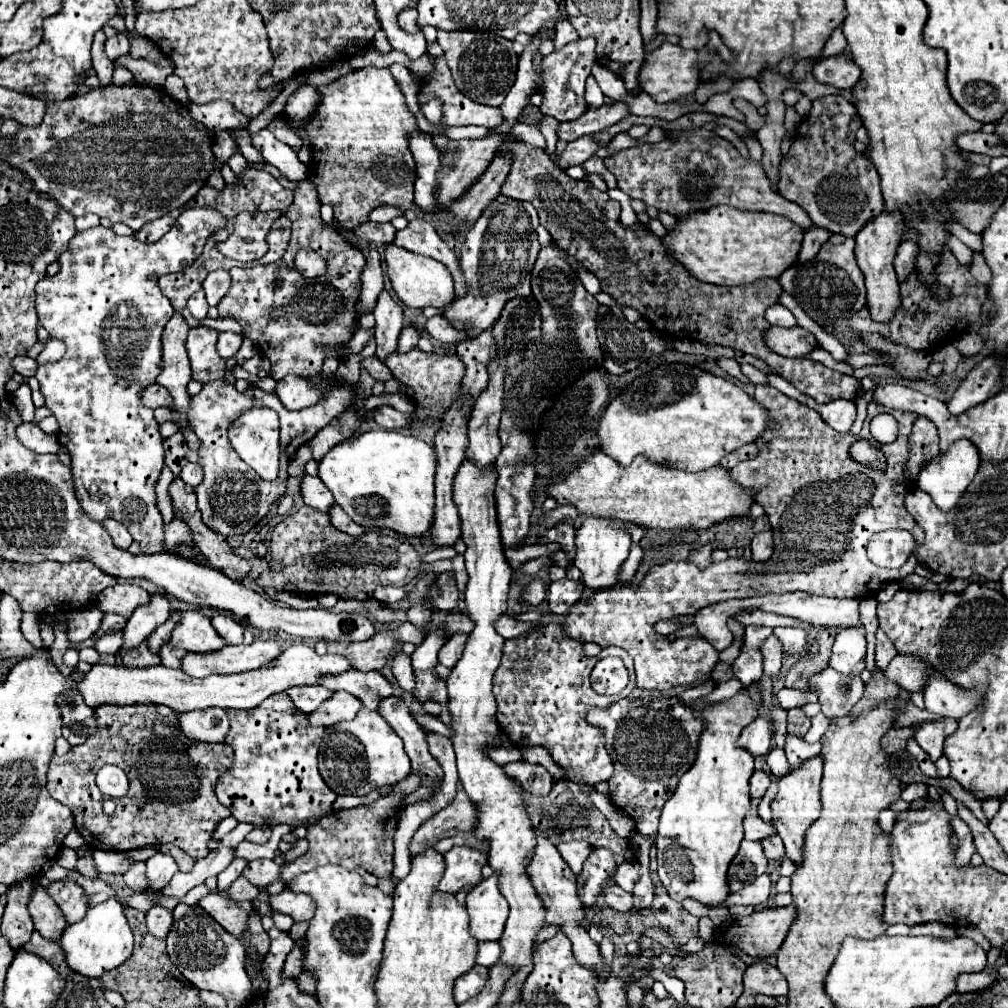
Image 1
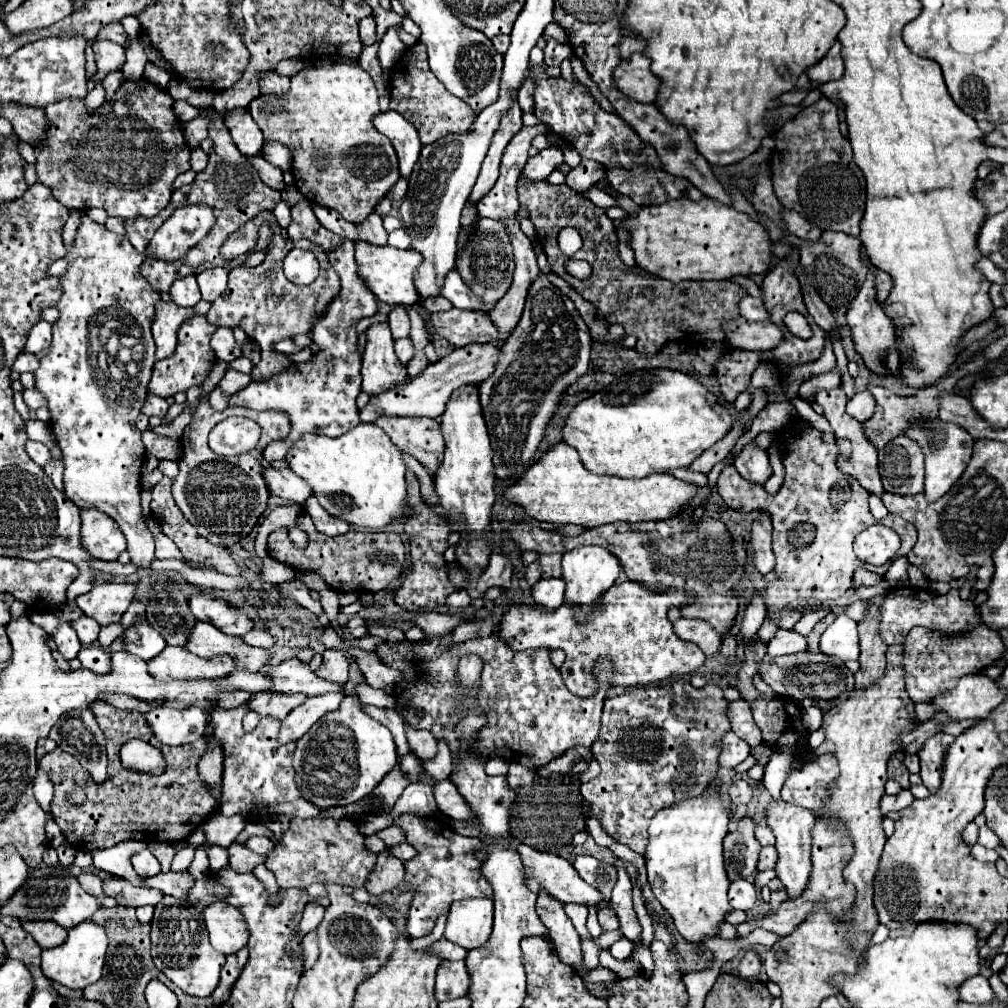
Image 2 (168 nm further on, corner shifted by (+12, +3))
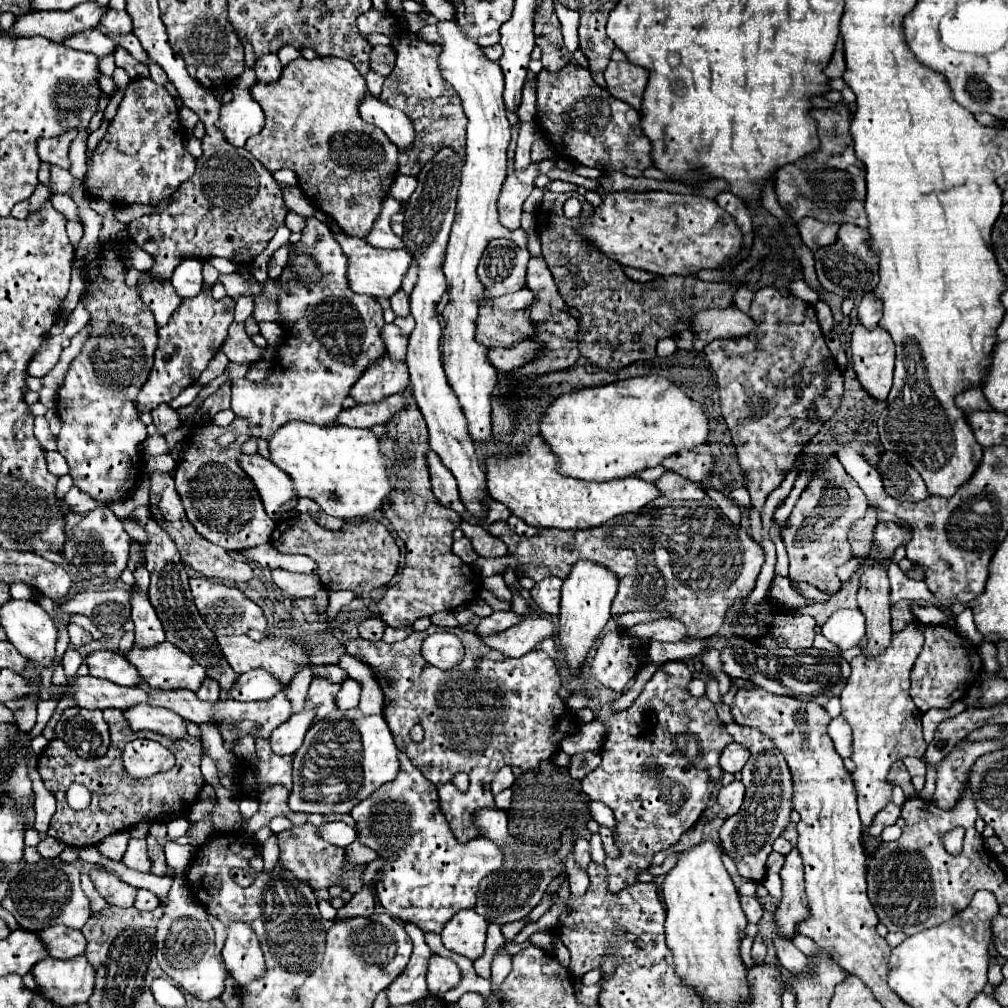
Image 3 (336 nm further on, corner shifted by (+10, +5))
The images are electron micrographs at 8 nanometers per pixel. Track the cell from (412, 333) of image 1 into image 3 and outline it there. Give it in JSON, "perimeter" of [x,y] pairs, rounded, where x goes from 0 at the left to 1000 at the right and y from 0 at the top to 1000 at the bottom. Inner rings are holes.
{"perimeter":[[[396,288],[396,290],[388,296],[388,306],[390,306],[390,310],[392,310],[394,313],[404,313],[404,312],[406,312],[406,294],[404,294],[400,288]]]}

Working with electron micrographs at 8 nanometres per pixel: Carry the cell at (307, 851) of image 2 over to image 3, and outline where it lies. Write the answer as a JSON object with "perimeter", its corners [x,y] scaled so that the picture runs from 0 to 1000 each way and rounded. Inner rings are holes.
{"perimeter":[[[311,817],[291,819],[289,823],[283,823],[277,827],[277,841],[279,841],[279,859],[289,863],[295,871],[303,873],[311,883],[326,881],[330,877],[340,877],[344,885],[354,887],[358,883],[358,867],[360,861],[342,863],[342,843],[332,841],[324,837],[320,831],[314,829],[314,821]]]}

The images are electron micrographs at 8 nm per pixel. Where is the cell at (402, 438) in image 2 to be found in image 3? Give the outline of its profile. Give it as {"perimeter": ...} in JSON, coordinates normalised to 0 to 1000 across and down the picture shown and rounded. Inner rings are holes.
{"perimeter":[[[428,446],[426,448],[426,468],[428,468],[428,482],[430,482],[430,490],[434,492],[434,496],[441,502],[451,506],[453,510],[461,512],[461,502],[455,496],[455,486],[453,486],[453,478],[447,472],[447,468],[436,458],[434,450]]]}

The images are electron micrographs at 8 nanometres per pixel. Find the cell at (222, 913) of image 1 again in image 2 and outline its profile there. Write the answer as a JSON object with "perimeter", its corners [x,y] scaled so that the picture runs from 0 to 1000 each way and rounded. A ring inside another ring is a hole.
{"perimeter":[[[211,895],[201,901],[201,913],[207,923],[207,933],[213,942],[231,946],[245,937],[247,925],[241,907],[225,895]]]}

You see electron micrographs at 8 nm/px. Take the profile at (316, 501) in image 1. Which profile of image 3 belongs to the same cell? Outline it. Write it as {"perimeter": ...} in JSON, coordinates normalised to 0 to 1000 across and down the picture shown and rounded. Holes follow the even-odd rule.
{"perimeter":[[[239,450],[235,458],[243,466],[243,470],[247,470],[247,474],[251,476],[265,512],[275,518],[279,514],[277,504],[287,494],[293,492],[291,478],[281,466],[275,466],[275,462],[269,456],[263,456],[257,450],[251,450],[251,452]]]}

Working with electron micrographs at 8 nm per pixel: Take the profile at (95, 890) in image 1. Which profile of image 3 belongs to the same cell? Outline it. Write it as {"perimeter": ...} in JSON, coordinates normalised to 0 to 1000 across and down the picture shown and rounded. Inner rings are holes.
{"perimeter":[[[92,861],[88,865],[90,875],[94,877],[96,885],[112,899],[120,899],[120,901],[128,901],[132,899],[134,893],[134,881],[124,877],[122,873],[118,873],[118,869],[114,869],[112,865],[106,865],[104,861]]]}

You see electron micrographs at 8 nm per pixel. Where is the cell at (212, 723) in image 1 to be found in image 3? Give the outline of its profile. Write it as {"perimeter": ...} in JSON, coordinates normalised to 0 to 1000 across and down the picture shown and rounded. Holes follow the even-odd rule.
{"perimeter":[[[136,698],[126,704],[122,704],[128,720],[138,724],[152,724],[158,728],[164,728],[168,732],[182,732],[186,728],[184,714],[178,712],[174,706],[160,702],[160,700],[148,700],[148,698]]]}

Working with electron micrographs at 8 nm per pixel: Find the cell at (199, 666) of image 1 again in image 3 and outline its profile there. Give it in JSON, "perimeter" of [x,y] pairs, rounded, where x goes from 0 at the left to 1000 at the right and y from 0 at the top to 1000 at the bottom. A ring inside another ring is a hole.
{"perimeter":[[[162,637],[158,641],[152,643],[140,643],[140,641],[130,641],[130,645],[124,649],[124,653],[138,665],[138,669],[142,671],[142,675],[150,681],[150,683],[158,683],[158,685],[189,685],[193,687],[201,673],[205,671],[203,665],[184,647],[180,647],[176,641],[172,641],[170,637]]]}

